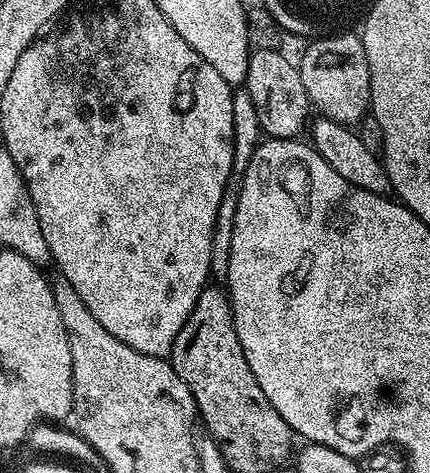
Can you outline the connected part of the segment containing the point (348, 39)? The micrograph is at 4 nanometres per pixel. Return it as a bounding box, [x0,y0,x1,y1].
[299,33,370,128]

